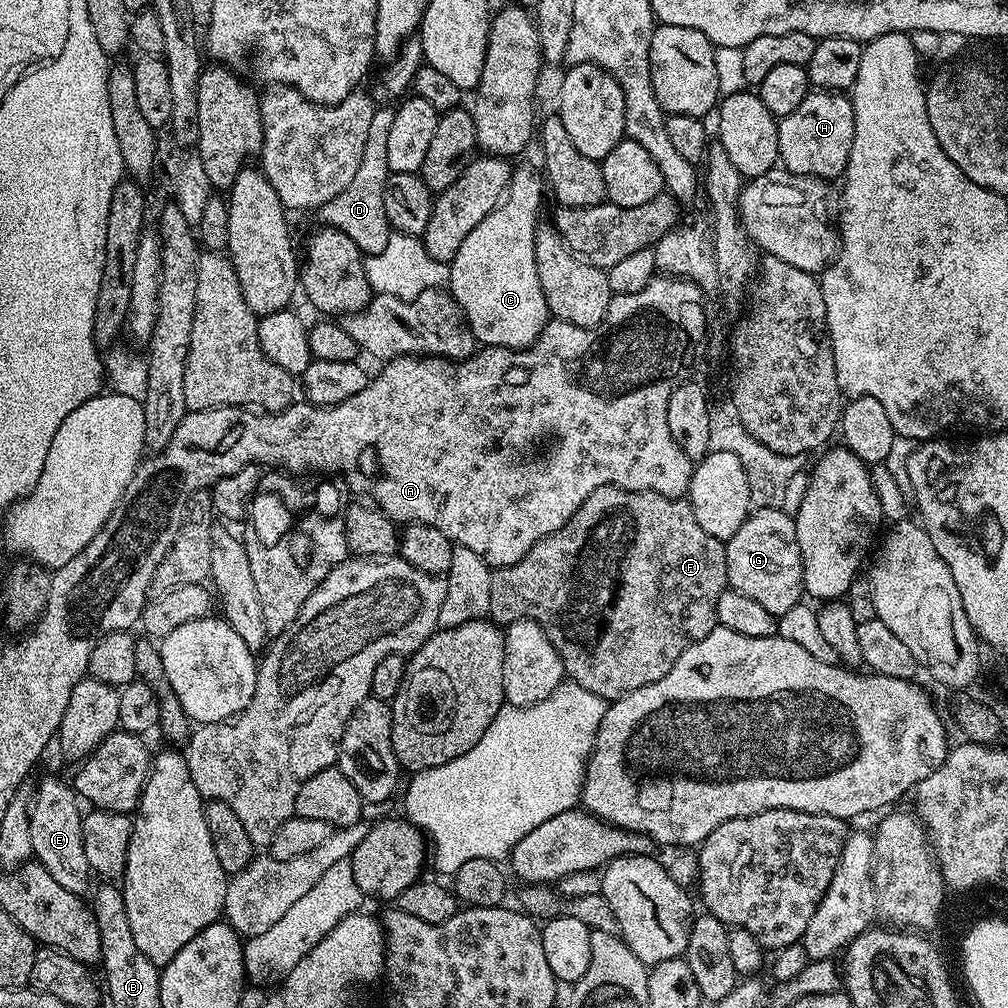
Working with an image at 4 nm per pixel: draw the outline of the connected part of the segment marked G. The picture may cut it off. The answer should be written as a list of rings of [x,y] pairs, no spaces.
[[[780,508],[753,511],[748,521],[726,542],[728,583],[736,592],[754,598],[779,618],[790,606],[801,603],[804,591],[804,563],[796,541],[796,522]]]

